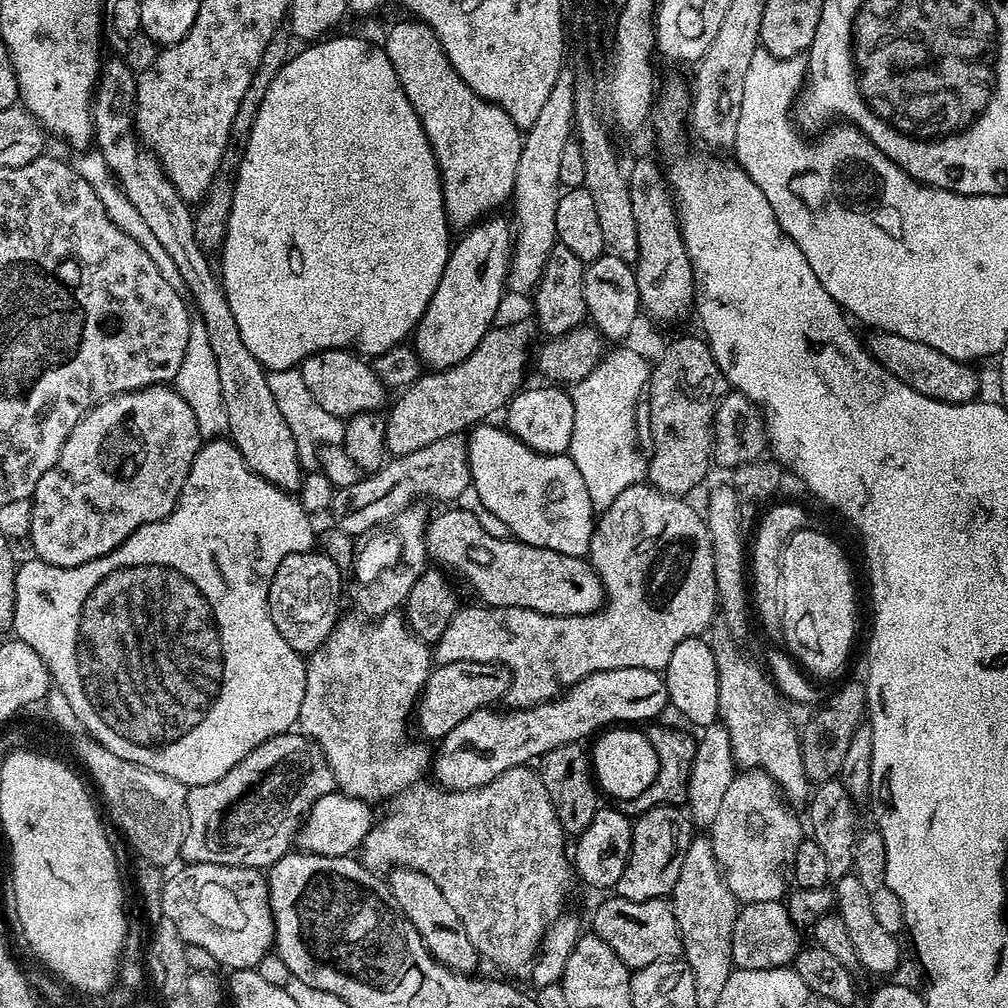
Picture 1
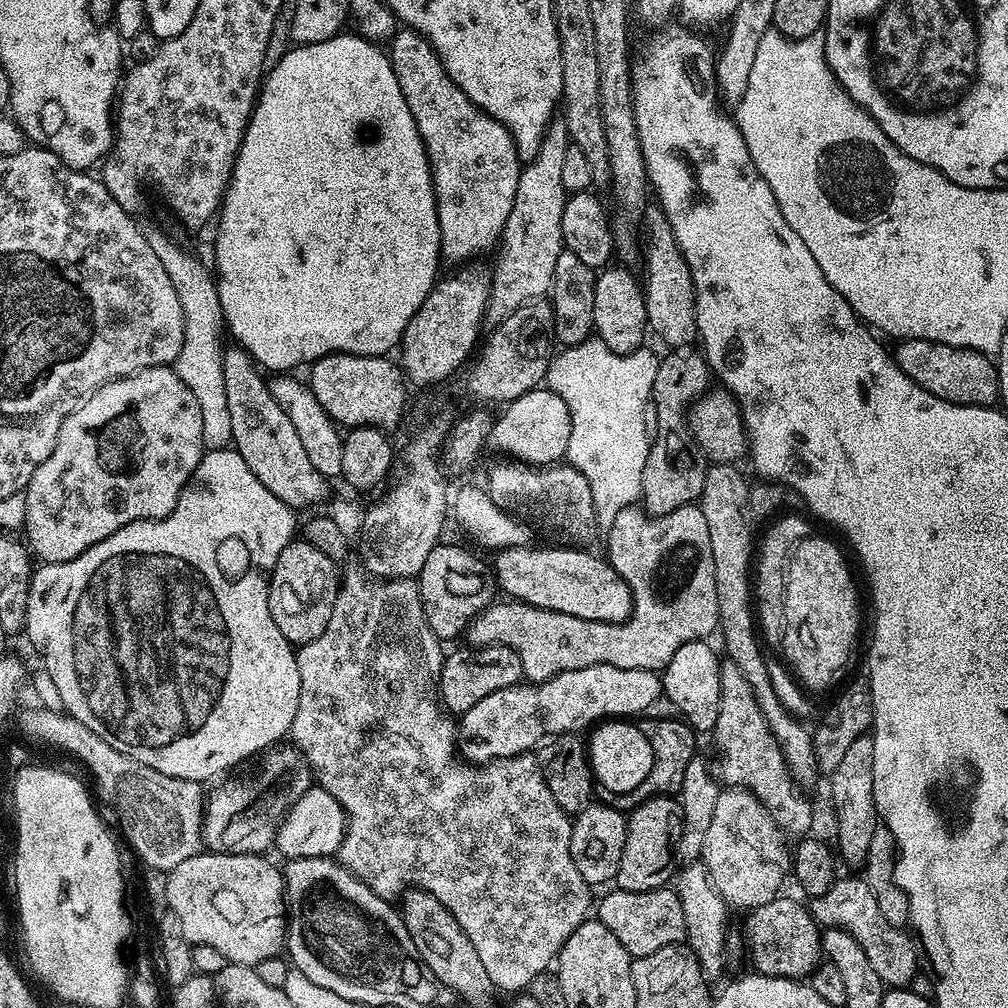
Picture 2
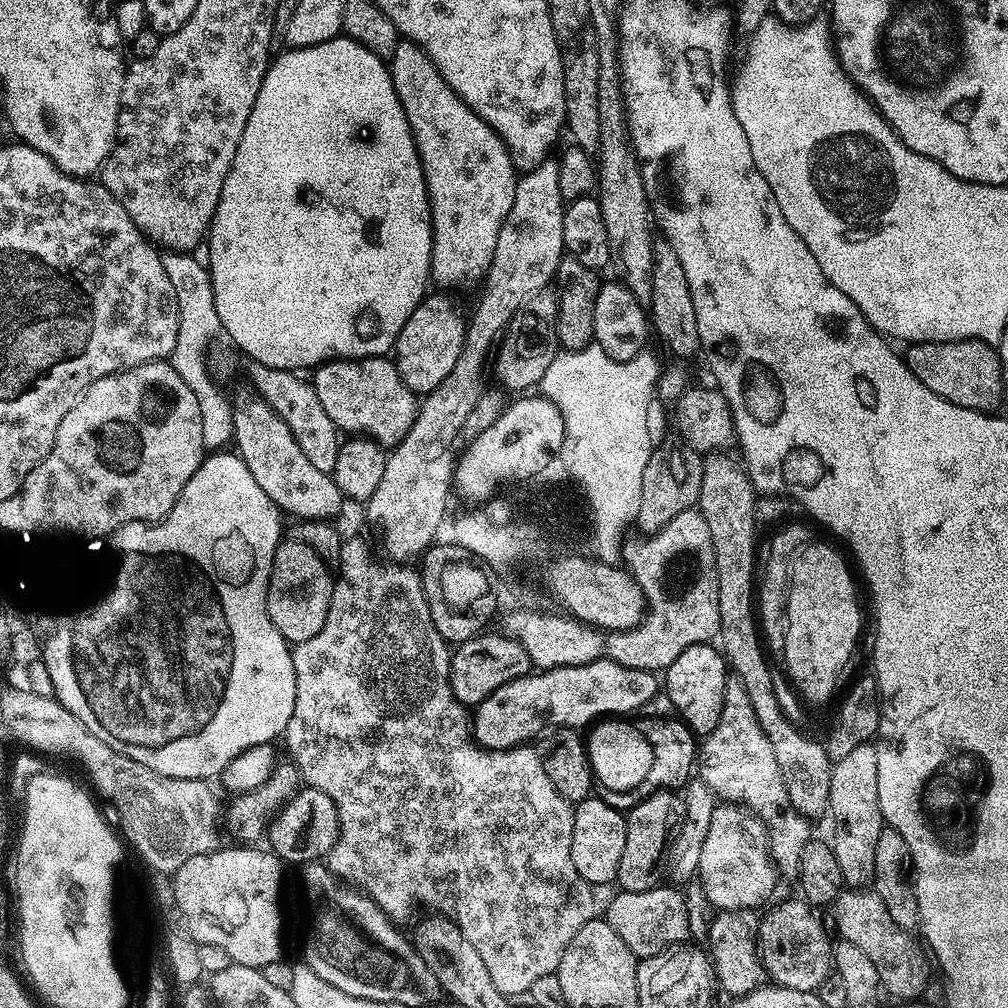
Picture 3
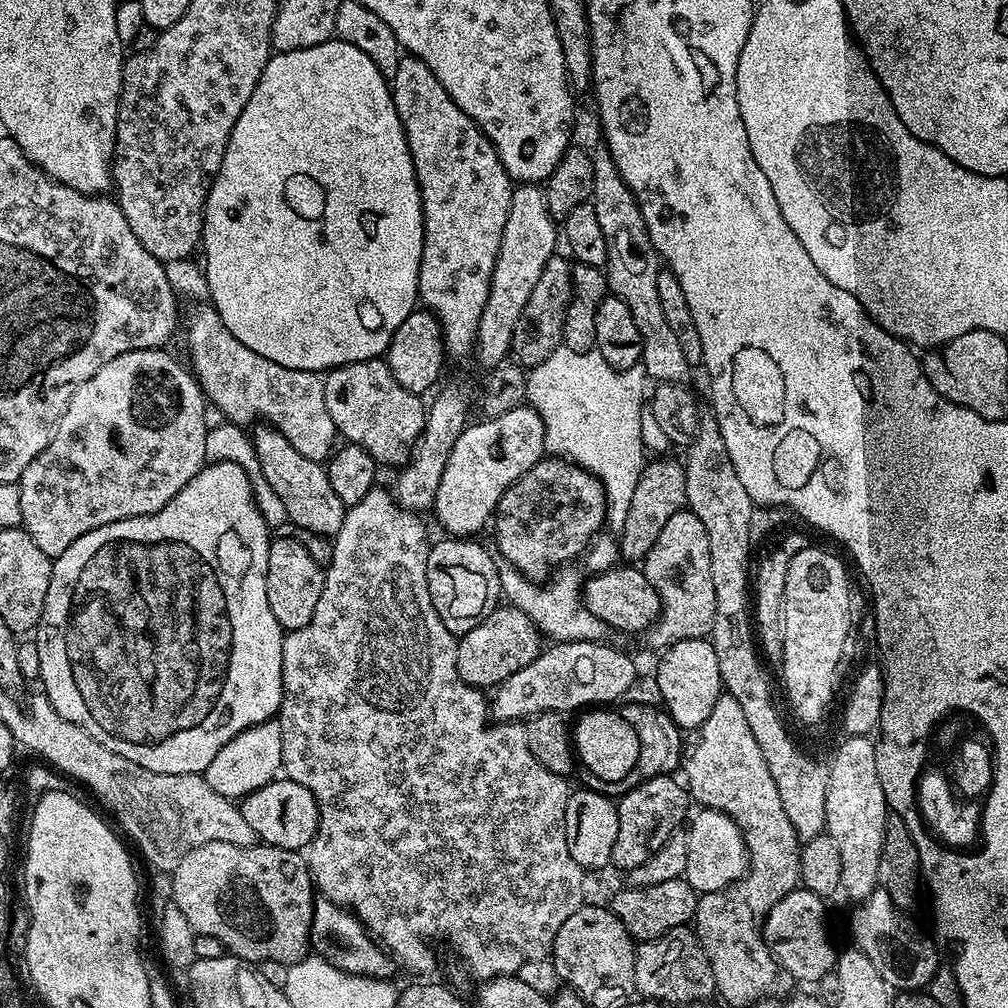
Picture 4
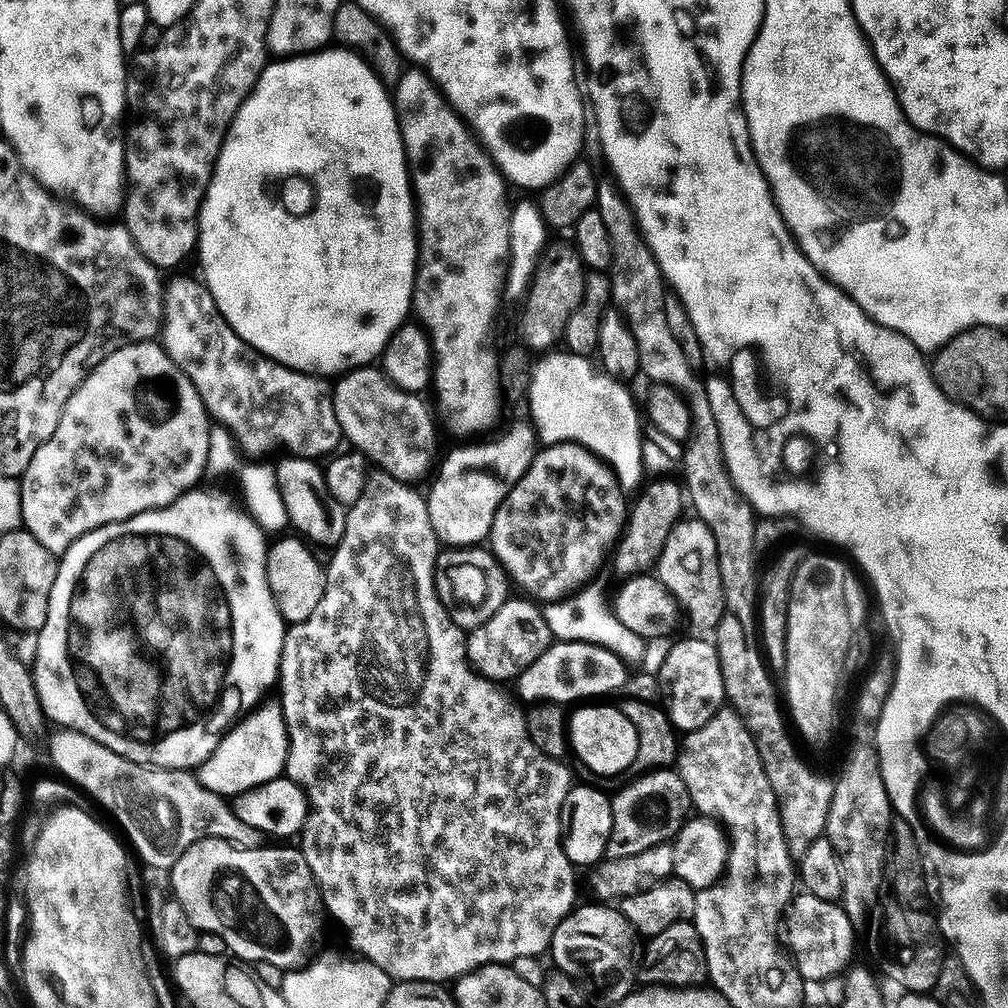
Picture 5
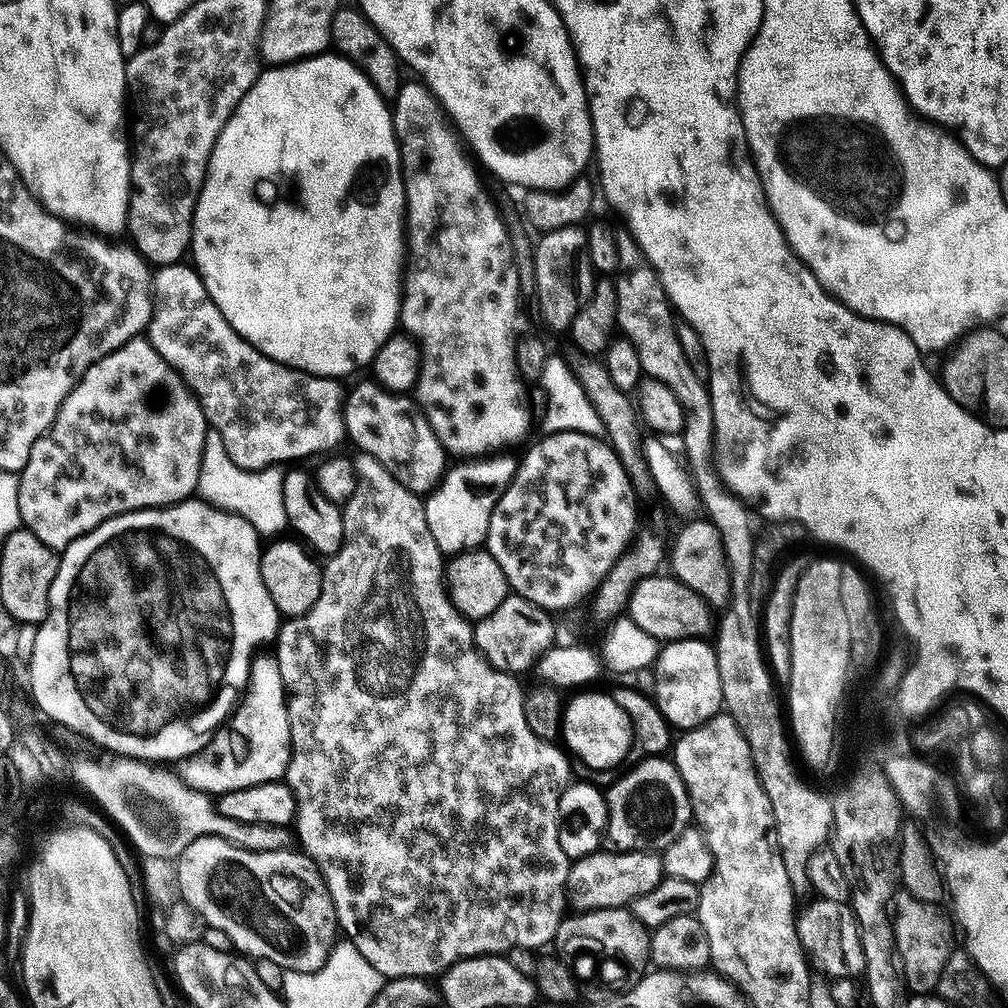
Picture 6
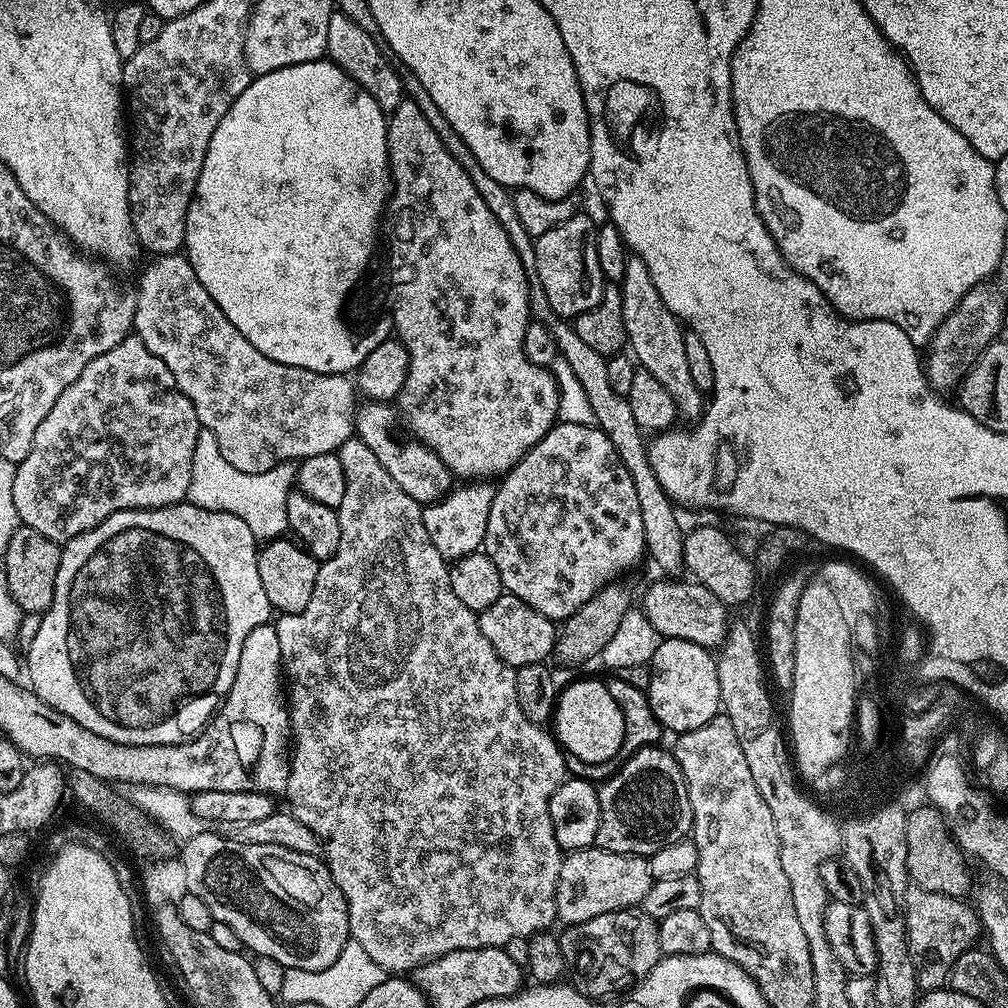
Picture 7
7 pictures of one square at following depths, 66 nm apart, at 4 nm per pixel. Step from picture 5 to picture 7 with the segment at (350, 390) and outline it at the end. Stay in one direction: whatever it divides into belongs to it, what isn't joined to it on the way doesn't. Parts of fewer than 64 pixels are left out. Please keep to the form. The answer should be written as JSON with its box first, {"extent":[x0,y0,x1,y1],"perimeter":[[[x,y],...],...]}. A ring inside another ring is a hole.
{"extent":[354,402,454,506],"perimeter":[[[364,402],[357,407],[354,432],[362,442],[366,442],[366,446],[370,446],[374,458],[378,458],[378,462],[386,466],[386,474],[390,474],[390,478],[394,478],[394,482],[398,482],[398,486],[402,486],[402,490],[410,494],[410,498],[414,498],[422,506],[437,504],[454,487],[452,471],[422,441],[407,435],[399,436],[395,420],[398,420],[398,412],[391,403]]]}

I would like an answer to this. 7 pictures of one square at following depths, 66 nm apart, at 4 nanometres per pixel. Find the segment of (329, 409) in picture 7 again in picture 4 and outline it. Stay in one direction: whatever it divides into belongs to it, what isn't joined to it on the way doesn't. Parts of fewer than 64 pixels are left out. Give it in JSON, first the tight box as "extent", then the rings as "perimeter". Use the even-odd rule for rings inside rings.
{"extent":[188,306,338,462],"perimeter":[[[211,306],[198,309],[188,320],[188,356],[192,359],[191,371],[207,403],[218,409],[227,423],[249,426],[267,422],[284,435],[286,442],[290,442],[298,454],[317,462],[327,461],[331,457],[338,444],[338,429],[334,426],[334,418],[330,418],[330,410],[326,410],[324,381],[317,373],[287,368],[278,362],[270,362],[270,358],[262,358],[262,354],[254,354],[250,346],[242,346],[242,342],[226,330],[222,318]]]}

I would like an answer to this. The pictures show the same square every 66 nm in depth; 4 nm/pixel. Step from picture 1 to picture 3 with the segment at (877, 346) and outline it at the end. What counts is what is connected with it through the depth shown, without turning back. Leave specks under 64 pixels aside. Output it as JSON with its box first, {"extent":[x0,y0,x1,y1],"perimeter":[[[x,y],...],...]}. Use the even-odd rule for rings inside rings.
{"extent":[906,340,1006,414],"perimeter":[[[953,340],[950,344],[926,342],[912,344],[906,352],[908,369],[934,394],[952,404],[992,414],[1004,400],[1006,370],[1000,364],[999,351],[984,340]]]}

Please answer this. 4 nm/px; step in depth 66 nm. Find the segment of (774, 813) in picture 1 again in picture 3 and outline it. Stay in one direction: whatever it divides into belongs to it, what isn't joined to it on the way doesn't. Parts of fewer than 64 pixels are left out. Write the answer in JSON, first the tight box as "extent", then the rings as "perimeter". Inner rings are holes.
{"extent":[698,806,774,910],"perimeter":[[[717,806],[710,818],[702,852],[698,854],[698,881],[704,887],[704,896],[718,910],[740,910],[743,904],[756,904],[772,888],[774,862],[768,855],[768,840],[763,824],[751,812],[740,806]]]}

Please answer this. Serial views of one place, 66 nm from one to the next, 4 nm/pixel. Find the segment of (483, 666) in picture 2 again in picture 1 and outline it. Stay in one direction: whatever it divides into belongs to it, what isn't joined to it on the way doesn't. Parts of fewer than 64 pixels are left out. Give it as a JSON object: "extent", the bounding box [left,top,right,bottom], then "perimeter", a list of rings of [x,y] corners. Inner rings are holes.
{"extent":[414,662,512,742],"perimeter":[[[450,662],[433,667],[428,674],[428,681],[424,683],[424,690],[414,709],[414,720],[420,723],[421,737],[432,742],[444,739],[458,722],[470,718],[479,708],[495,705],[496,699],[507,697],[512,683],[512,673],[501,664],[487,664],[486,662]]]}

